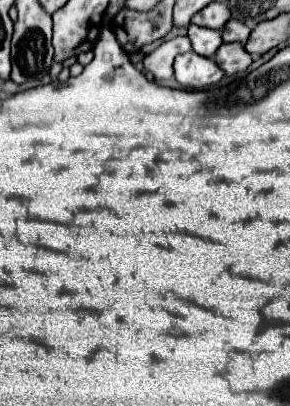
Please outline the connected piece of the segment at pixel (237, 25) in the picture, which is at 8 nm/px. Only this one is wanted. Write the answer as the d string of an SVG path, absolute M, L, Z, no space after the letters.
M229 19L229 21L225 23L223 31L221 31L225 43L233 43L233 41L237 41L237 43L243 43L243 45L247 43L249 33L251 33L251 29L249 29L245 23L237 21L237 19Z

